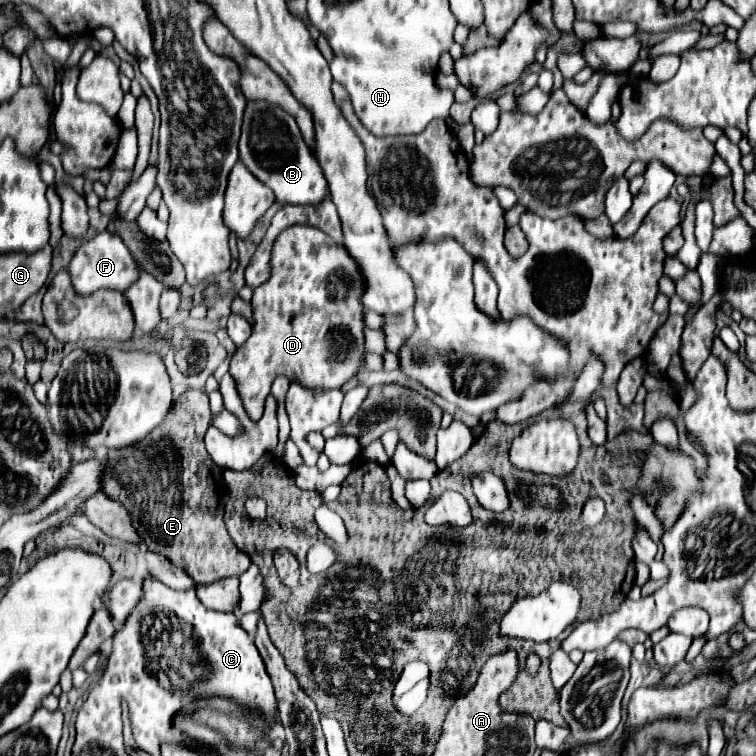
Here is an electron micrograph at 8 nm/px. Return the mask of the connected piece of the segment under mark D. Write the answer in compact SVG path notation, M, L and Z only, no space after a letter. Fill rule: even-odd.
M293 225L289 229L285 229L279 239L275 241L273 247L273 257L271 257L271 279L265 281L263 285L259 285L253 293L253 317L255 317L255 327L251 337L245 341L245 345L241 345L231 361L229 361L229 375L233 375L235 385L237 385L237 393L241 393L241 401L245 405L245 411L249 413L251 421L259 421L259 417L263 415L263 405L265 399L269 395L271 383L277 375L283 375L287 379L299 381L303 387L309 387L313 391L329 391L329 389L339 389L345 381L349 381L361 367L363 367L363 355L365 355L365 347L363 347L363 321L361 321L361 295L365 291L361 273L357 269L357 263L347 255L347 251L343 249L343 245L337 245L329 235L325 235L321 229L315 227L307 227L307 225Z

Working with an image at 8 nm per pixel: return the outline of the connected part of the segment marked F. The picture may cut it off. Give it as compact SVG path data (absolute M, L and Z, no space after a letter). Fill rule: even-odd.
M90 210L89 218L94 227L89 227L86 241L83 241L77 247L71 263L67 265L69 277L71 277L71 285L73 285L77 295L89 295L89 293L95 293L97 289L125 291L137 279L135 259L131 257L129 249L121 241L121 237L117 237L117 235L113 235L107 230L111 215L102 214L99 210Z

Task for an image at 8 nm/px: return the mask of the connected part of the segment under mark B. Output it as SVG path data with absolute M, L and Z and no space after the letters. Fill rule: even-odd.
M249 101L245 107L239 161L267 187L273 189L279 203L315 205L329 193L323 171L315 155L305 145L295 119L279 105L269 101ZM269 163L269 165L267 165Z

